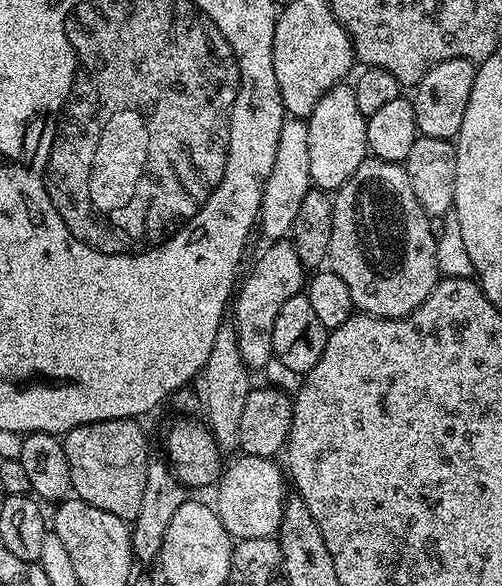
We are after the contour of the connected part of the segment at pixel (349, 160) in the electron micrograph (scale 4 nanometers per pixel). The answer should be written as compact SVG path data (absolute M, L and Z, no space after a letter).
M340 85L329 89L329 93L317 101L313 113L307 116L305 122L309 129L309 173L312 184L318 190L328 193L338 191L369 158L367 121L368 116L357 109L354 86Z

